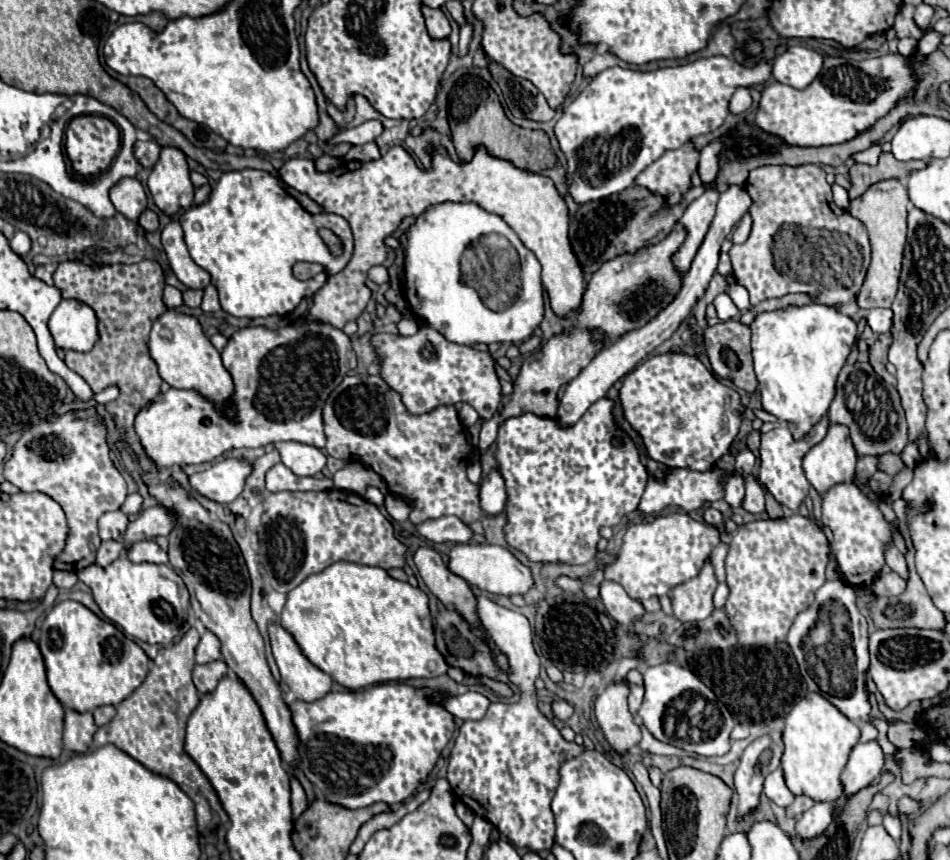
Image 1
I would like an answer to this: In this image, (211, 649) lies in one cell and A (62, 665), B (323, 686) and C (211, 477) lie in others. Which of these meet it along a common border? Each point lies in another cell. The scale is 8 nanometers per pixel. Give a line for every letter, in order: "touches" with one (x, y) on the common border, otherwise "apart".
A: apart
B: apart
C: apart

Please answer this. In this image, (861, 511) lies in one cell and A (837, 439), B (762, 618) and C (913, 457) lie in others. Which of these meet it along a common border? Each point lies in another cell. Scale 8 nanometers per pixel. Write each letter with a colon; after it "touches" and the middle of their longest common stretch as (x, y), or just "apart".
A: touches (836, 485)
B: touches (825, 537)
C: apart

